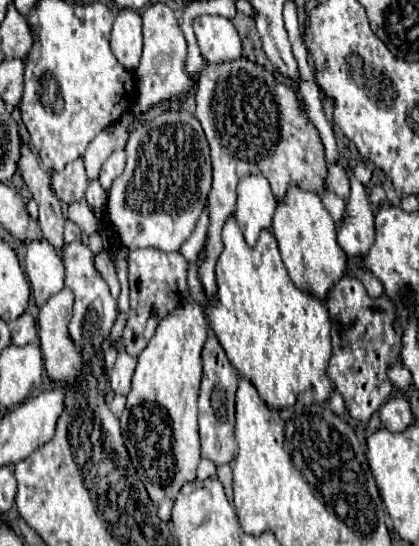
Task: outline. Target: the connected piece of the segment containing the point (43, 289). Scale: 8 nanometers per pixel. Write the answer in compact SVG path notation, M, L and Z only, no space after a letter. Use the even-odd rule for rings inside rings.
M40 238L28 244L24 266L38 306L64 288L64 262L48 240Z

